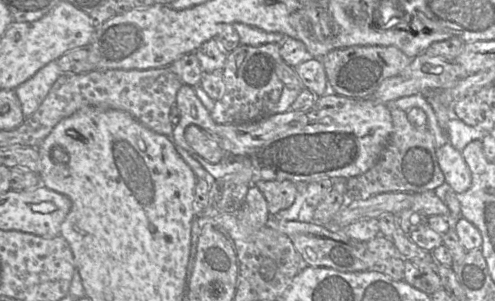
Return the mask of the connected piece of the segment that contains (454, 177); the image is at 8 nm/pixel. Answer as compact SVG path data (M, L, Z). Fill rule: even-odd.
M448 142L436 149L436 156L444 174L445 182L456 193L468 190L472 183L472 175L461 152Z

